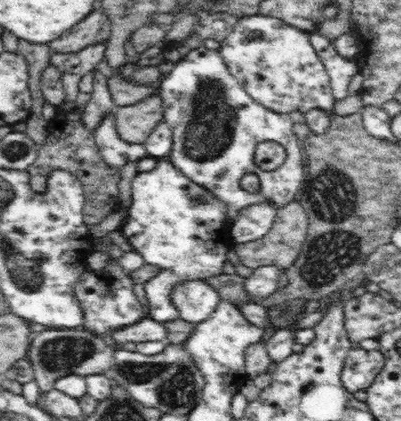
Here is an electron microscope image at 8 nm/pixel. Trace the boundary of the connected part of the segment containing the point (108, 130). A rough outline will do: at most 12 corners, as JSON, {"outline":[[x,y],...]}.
{"outline":[[115,114],[92,131],[106,166],[122,169],[147,155],[141,143],[126,143]]}

